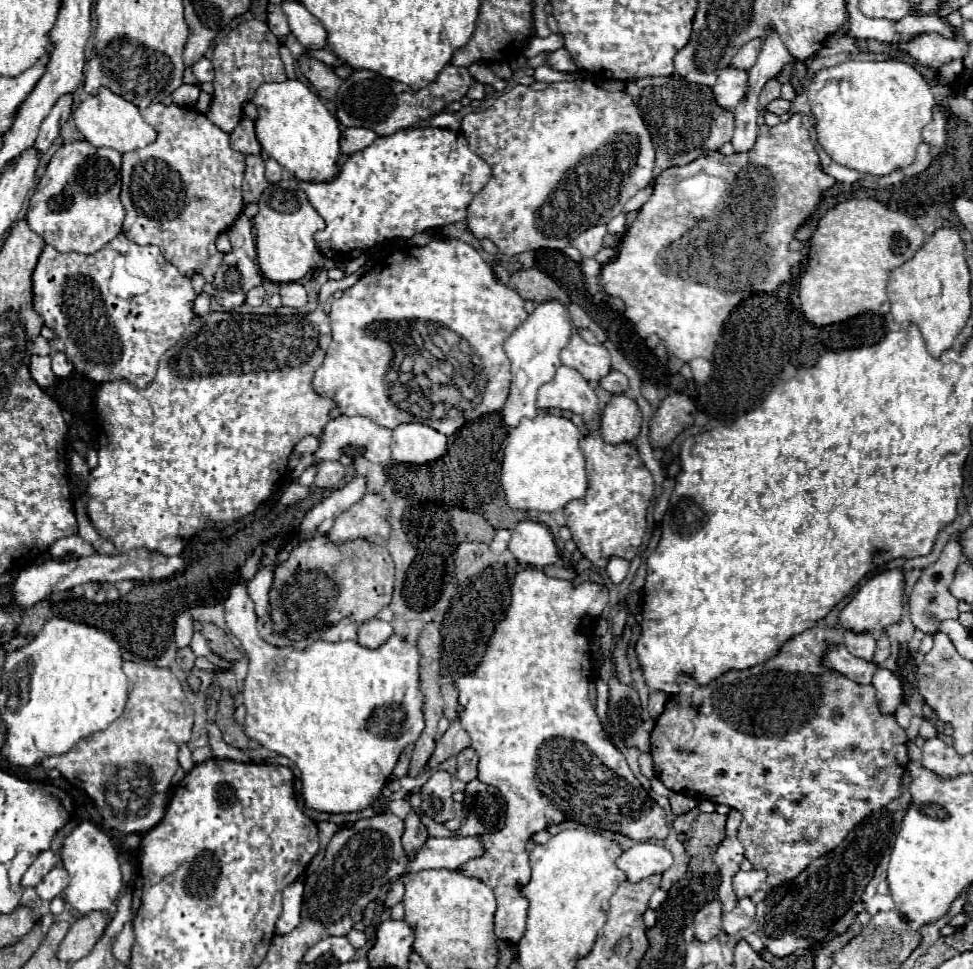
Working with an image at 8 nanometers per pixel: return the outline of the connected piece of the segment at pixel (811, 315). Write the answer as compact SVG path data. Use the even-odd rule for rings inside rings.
M875 198L847 200L827 210L811 236L809 264L799 282L805 318L815 326L829 326L863 312L872 312L885 316L885 336L895 330L905 330L909 323L899 324L891 314L887 276L893 268L909 260L923 244L925 232L913 216L889 208Z

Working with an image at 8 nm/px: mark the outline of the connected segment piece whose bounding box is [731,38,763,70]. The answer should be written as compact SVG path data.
M749 40L735 56L733 56L733 60L731 60L731 68L735 68L735 70L749 70L753 64L755 64L755 60L757 60L757 54L759 54L759 50L761 50L761 44L763 44L763 40Z

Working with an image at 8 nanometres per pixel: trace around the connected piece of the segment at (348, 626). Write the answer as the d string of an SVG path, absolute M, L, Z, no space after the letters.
M343 618L341 622L327 626L321 634L321 640L327 642L339 642L339 640L357 640L357 624L349 618Z

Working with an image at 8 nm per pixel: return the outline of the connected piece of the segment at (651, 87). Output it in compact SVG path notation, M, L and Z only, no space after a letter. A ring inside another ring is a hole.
M665 76L633 80L627 84L625 92L633 96L635 104L641 110L643 120L649 126L653 146L657 152L657 162L653 170L655 176L659 176L663 170L671 166L685 166L697 160L701 154L709 150L719 150L723 144L731 142L735 128L733 112L725 112L713 100L713 92L707 86L691 84L681 76Z

